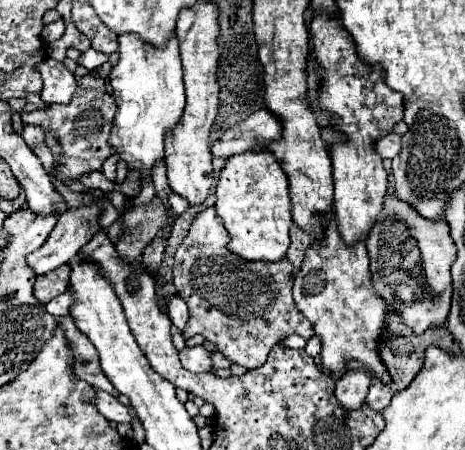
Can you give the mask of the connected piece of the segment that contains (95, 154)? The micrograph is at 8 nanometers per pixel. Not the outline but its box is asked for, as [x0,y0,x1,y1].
[22,75,116,181]

